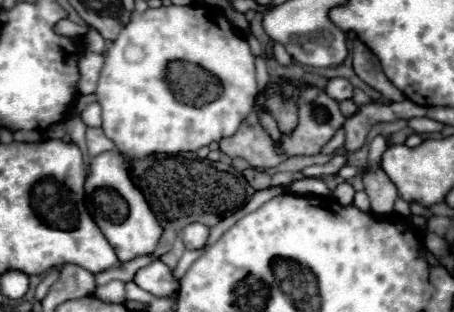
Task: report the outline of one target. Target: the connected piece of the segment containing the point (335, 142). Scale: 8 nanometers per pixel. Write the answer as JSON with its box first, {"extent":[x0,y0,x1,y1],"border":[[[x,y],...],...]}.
{"extent":[322,129,346,153],"border":[[[338,129],[338,133],[328,141],[328,145],[322,149],[322,153],[334,153],[334,151],[342,149],[342,145],[344,145],[344,137],[346,137],[346,131],[344,131],[344,129]]]}

